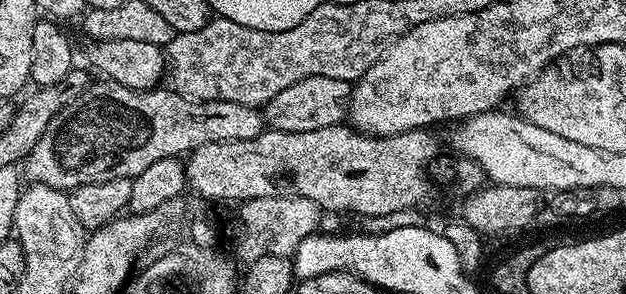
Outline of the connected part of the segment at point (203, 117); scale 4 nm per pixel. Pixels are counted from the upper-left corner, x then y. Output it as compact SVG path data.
M95 80L83 91L78 100L65 105L54 116L50 129L32 147L27 155L25 176L31 182L47 185L53 189L69 191L84 183L107 181L117 177L133 178L140 175L151 163L169 157L182 157L194 149L210 143L224 143L228 140L256 139L264 128L264 117L257 108L231 101L193 101L191 97L181 97L170 87L159 87L149 91L129 89L115 81Z

